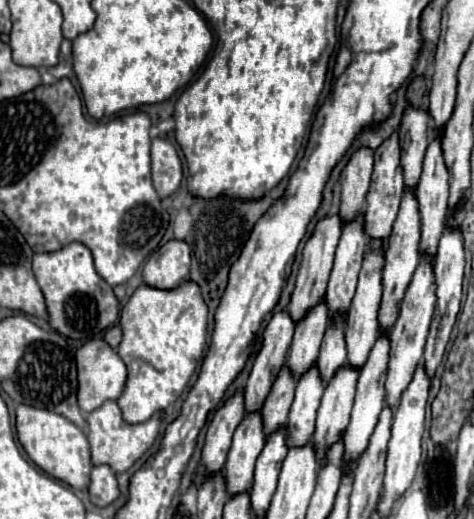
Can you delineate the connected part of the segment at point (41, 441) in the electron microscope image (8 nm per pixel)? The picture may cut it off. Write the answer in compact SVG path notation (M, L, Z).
M18 405L16 407L16 431L18 431L18 441L22 443L26 455L48 475L52 475L58 481L68 483L74 489L84 491L86 485L90 483L90 449L88 449L88 439L82 433L78 425L68 421L66 417L46 411L46 409L36 409L30 405Z

